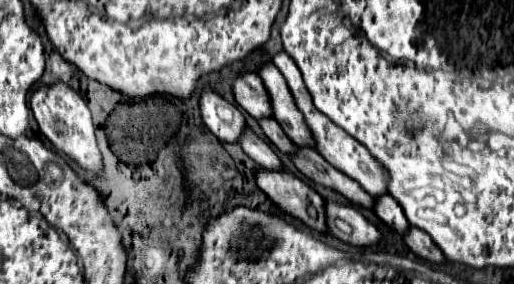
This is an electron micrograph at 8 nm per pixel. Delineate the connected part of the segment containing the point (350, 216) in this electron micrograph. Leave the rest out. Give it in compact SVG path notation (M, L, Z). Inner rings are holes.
M325 199L325 217L327 217L327 227L333 235L337 235L341 241L349 243L349 245L357 245L357 247L367 247L373 245L381 239L381 233L377 231L375 225L371 225L357 209L349 207L349 205L341 205L335 203L331 199ZM335 219L341 219L345 223L351 225L351 233L343 233L335 227Z

